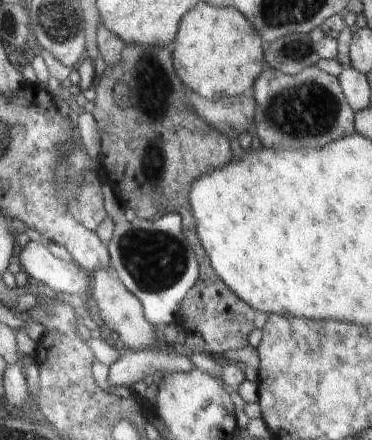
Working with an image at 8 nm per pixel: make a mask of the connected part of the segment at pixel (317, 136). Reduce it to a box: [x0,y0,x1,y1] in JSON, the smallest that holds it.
[252,65,355,150]

